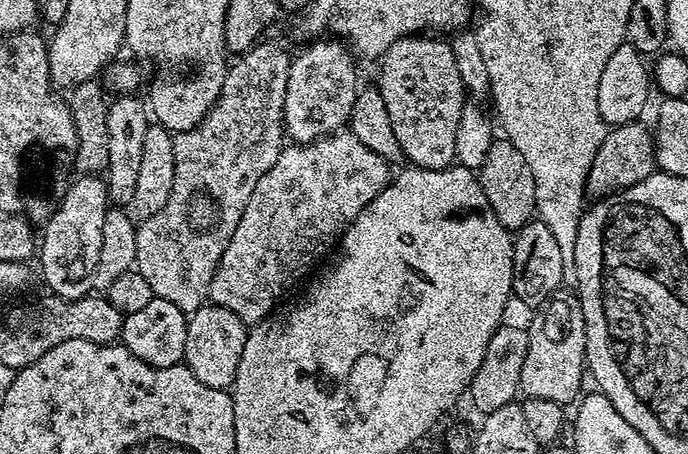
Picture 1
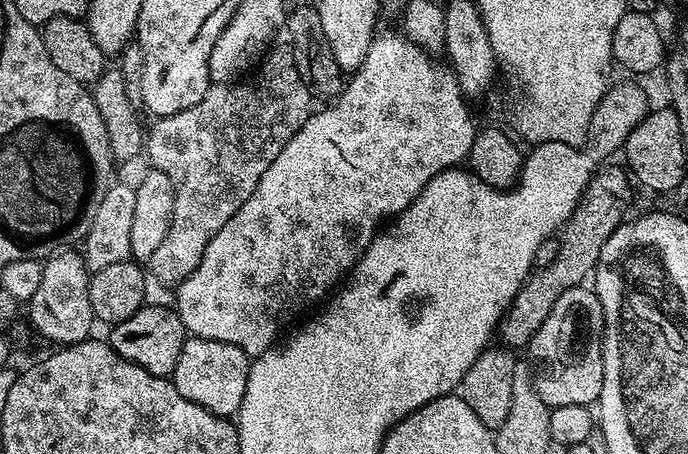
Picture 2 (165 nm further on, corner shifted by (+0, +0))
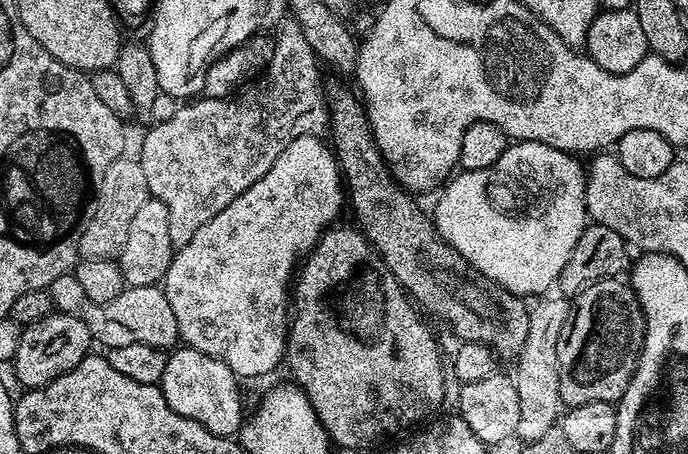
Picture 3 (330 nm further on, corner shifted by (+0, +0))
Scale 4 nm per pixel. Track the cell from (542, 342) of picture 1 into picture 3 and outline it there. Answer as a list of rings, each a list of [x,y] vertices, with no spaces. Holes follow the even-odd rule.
[[[611,278],[594,281],[580,290],[575,297],[571,317],[561,332],[557,348],[558,386],[560,398],[565,405],[585,404],[606,400],[619,402],[640,357],[640,347],[644,344],[644,311],[636,293],[623,279]]]

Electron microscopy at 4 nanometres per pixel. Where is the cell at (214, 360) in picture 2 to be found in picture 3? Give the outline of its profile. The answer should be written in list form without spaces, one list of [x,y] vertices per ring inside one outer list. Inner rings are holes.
[[[187,346],[177,347],[169,355],[166,374],[162,374],[159,383],[174,414],[182,414],[182,418],[198,421],[211,433],[229,438],[239,433],[246,416],[246,411],[240,405],[240,388],[236,384],[239,384],[238,378],[230,366],[226,366],[226,362]]]

